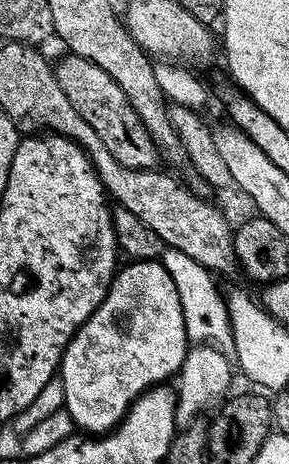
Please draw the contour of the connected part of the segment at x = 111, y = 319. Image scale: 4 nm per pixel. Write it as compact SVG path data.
M138 259L126 267L120 268L114 274L113 283L109 287L109 291L105 295L105 300L97 306L92 317L73 335L73 340L67 345L67 349L61 358L61 366L59 368L59 378L63 383L63 397L65 403L63 408L71 415L71 421L74 422L76 430L81 433L88 433L93 437L100 437L114 430L121 420L129 411L129 407L137 400L140 395L144 395L151 387L164 384L166 381L172 380L178 374L185 360L185 355L190 349L189 338L185 332L185 322L183 321L183 305L179 305L179 292L175 289L175 281L171 281L171 273L167 273L167 269L156 259Z

